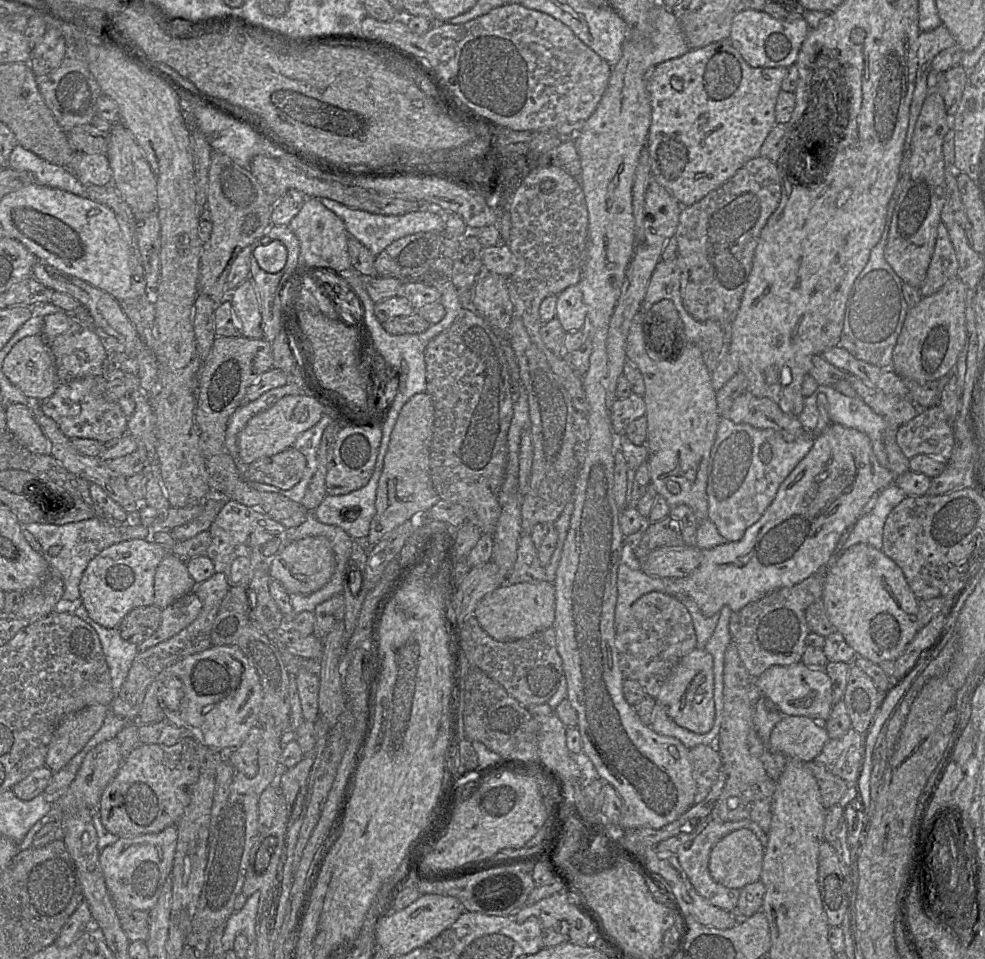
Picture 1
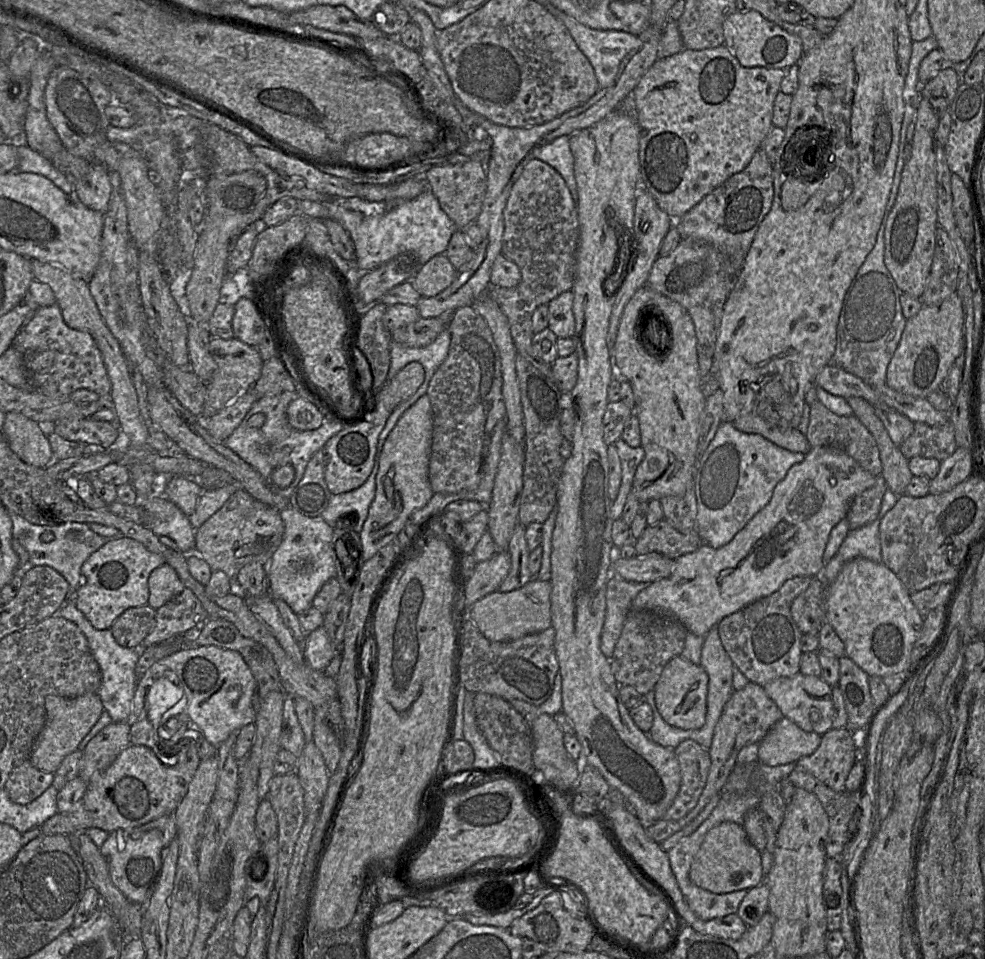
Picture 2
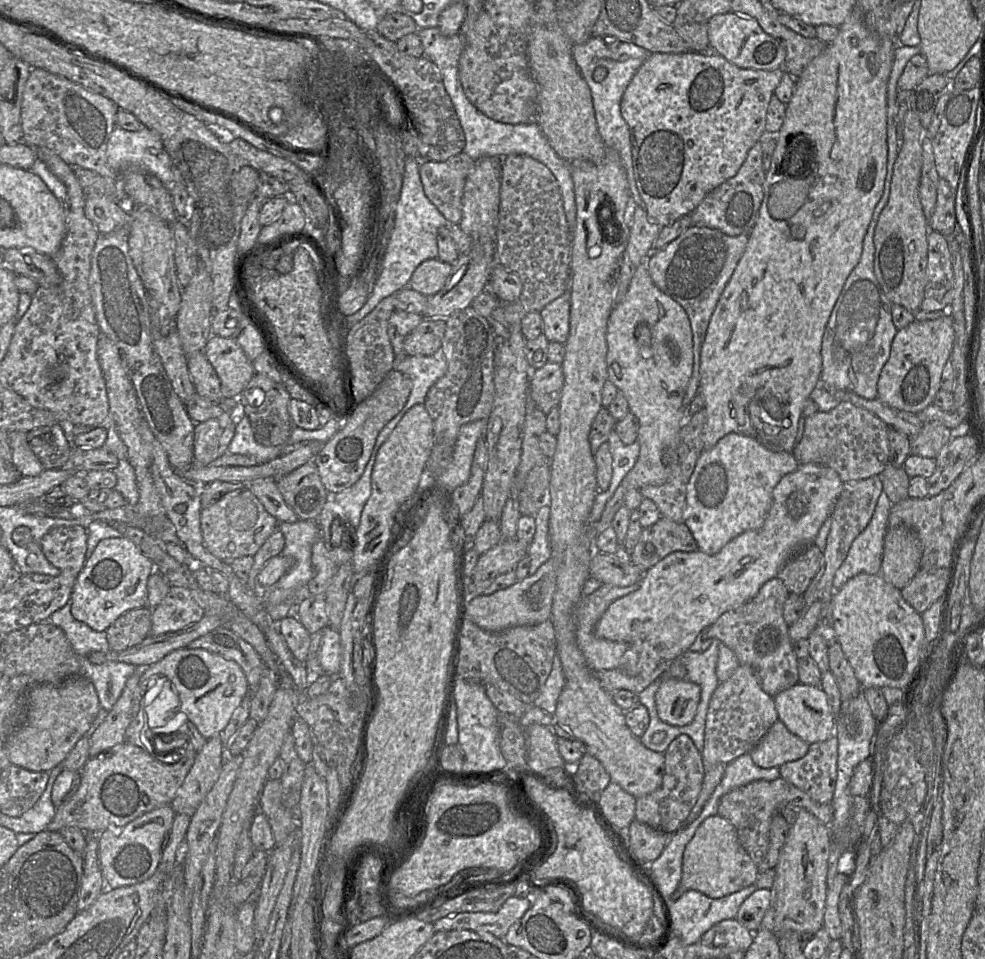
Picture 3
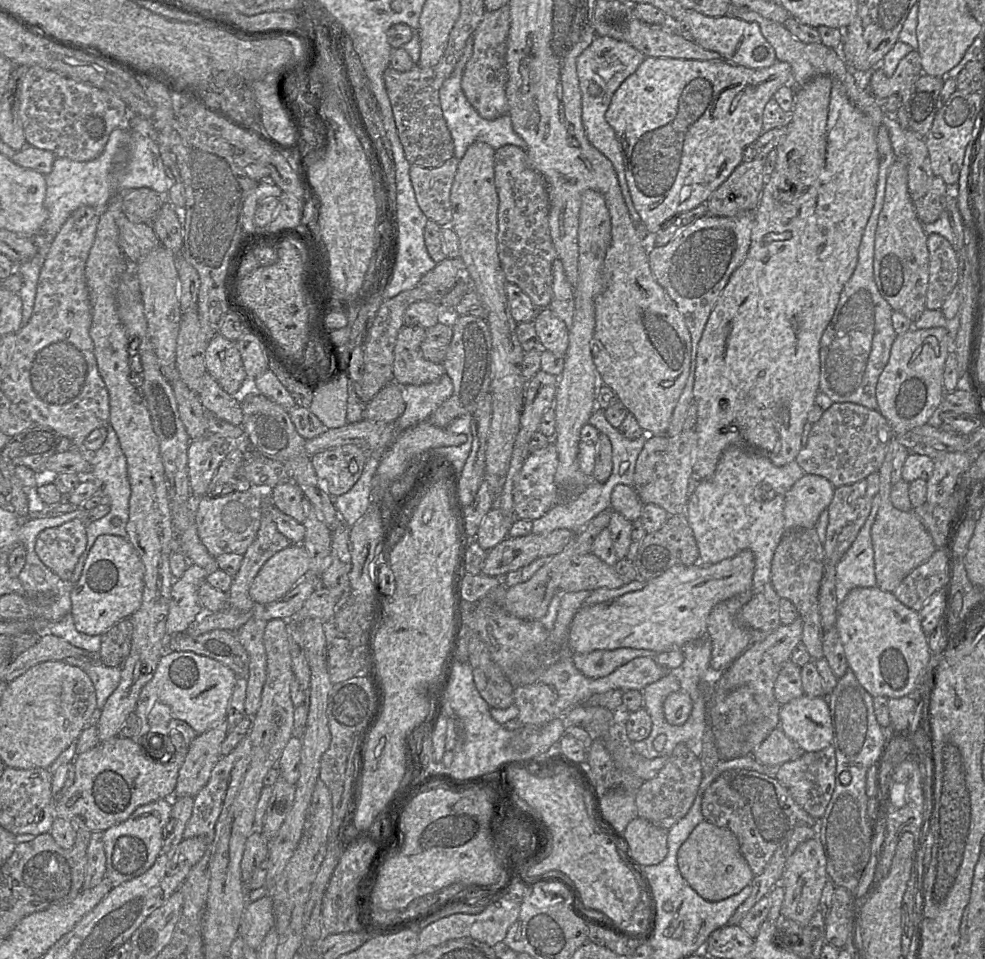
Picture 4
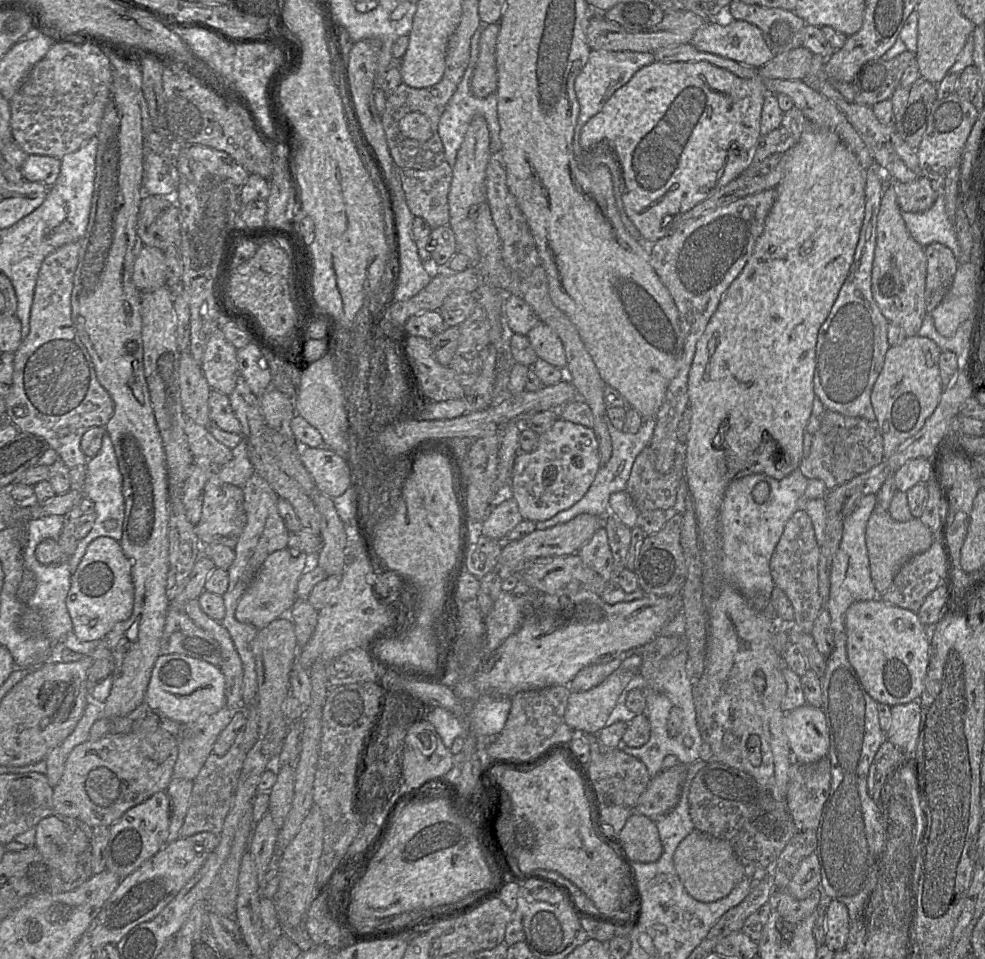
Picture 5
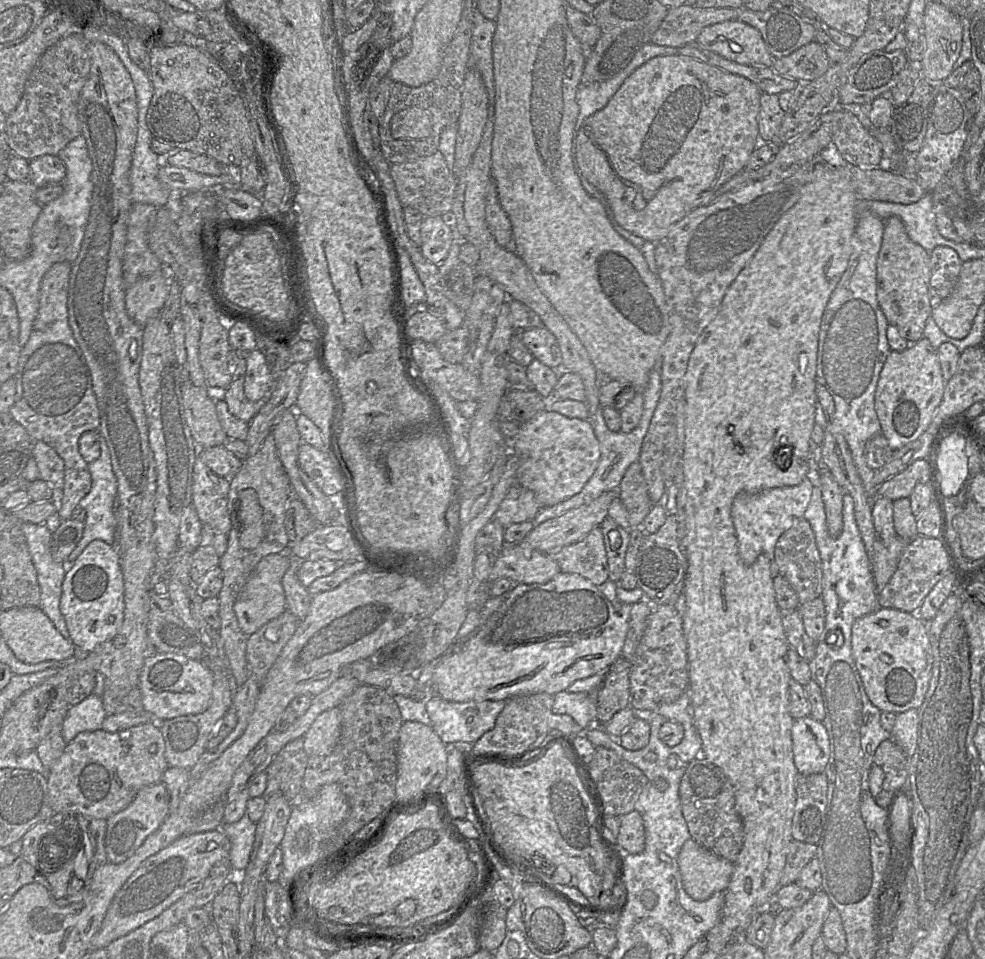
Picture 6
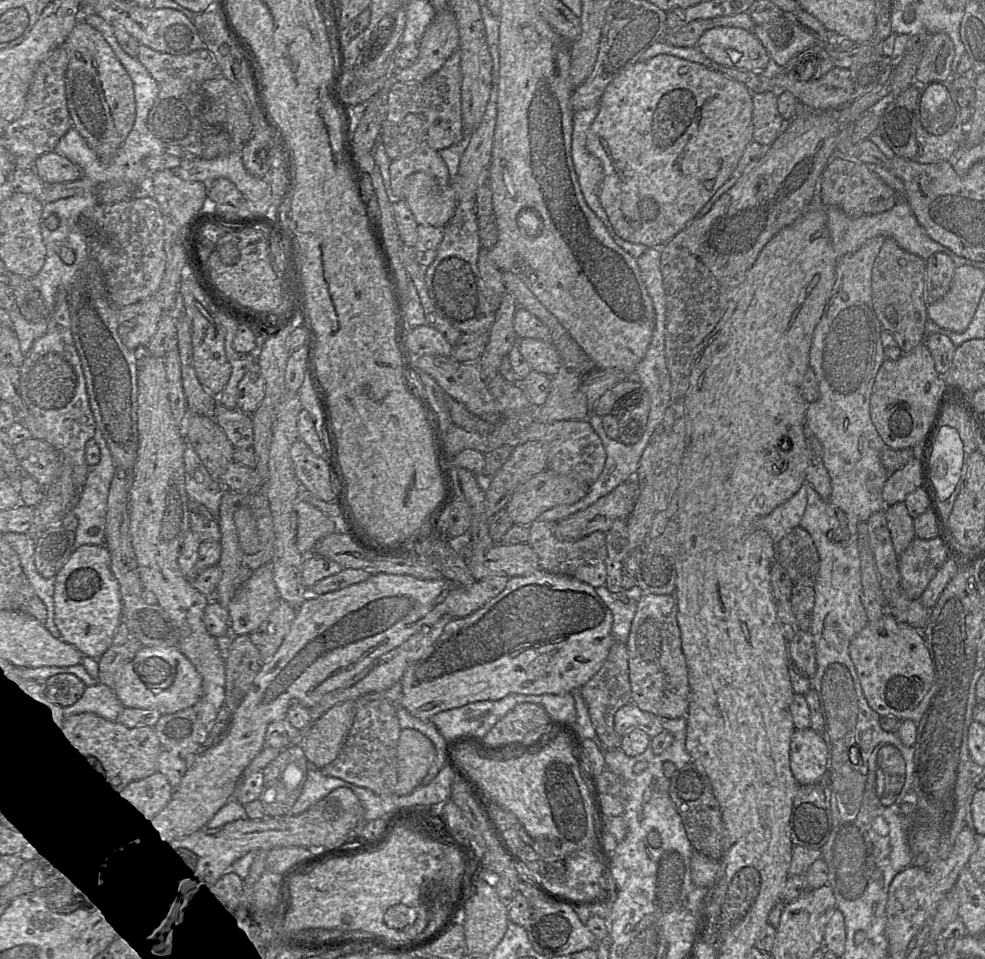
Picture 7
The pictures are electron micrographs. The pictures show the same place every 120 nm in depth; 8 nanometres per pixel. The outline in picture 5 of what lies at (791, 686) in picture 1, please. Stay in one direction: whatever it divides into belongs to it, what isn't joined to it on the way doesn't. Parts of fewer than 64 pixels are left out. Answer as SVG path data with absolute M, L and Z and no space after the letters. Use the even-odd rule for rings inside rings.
M805 703L786 712L783 729L795 761L814 763L828 755L830 736L820 707Z

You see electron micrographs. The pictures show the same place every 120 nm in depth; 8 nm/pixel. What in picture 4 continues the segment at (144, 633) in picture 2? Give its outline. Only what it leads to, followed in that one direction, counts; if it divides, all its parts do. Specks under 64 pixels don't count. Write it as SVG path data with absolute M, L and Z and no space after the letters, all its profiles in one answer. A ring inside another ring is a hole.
M130 617L113 625L102 635L99 656L107 667L121 667L130 653L133 624Z

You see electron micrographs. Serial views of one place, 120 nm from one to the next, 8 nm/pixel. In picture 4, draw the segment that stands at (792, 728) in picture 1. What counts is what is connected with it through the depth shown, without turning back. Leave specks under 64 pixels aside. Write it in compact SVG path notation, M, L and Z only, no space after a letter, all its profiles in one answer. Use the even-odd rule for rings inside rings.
M777 727L754 749L752 757L767 767L778 767L801 753L799 747Z

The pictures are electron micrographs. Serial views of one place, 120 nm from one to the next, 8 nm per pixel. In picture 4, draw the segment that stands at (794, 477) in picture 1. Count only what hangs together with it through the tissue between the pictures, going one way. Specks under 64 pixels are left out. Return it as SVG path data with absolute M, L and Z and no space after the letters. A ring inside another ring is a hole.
M805 473L785 495L786 532L815 528L821 512L828 509L834 490L835 487L826 478ZM750 550L713 565L700 563L691 566L675 565L662 575L645 583L642 590L590 606L582 606L574 615L566 648L571 653L590 653L595 650L634 648L663 653L681 647L706 635L706 622L712 608L719 602L750 590L754 571L754 556Z

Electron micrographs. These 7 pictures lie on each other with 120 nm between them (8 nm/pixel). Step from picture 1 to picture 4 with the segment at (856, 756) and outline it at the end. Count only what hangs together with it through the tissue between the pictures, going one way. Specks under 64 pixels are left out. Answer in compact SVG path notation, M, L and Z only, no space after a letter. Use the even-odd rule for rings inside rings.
M832 745L815 752L801 752L797 757L774 769L774 777L790 793L792 798L810 816L820 819L835 788L836 757Z

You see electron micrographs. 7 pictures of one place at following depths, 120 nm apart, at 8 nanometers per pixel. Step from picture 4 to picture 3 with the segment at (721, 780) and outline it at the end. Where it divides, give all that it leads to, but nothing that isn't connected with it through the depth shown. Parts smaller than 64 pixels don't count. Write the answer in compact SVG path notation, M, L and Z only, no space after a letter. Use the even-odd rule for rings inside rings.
M781 777L772 781L753 781L724 794L720 798L717 815L725 818L735 827L740 844L752 861L759 865L768 850L772 818L786 804L794 804L807 810L826 825L830 824L833 819L833 808L830 803L821 804L812 800L805 792Z

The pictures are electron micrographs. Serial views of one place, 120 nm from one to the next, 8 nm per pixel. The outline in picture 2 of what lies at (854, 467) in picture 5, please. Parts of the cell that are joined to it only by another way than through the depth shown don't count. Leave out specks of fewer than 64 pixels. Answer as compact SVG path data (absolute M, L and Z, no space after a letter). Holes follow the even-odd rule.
M816 400L810 407L810 420L806 438L812 448L833 447L841 449L856 460L859 465L873 476L882 476L882 463L877 443L868 429L853 414L839 416Z

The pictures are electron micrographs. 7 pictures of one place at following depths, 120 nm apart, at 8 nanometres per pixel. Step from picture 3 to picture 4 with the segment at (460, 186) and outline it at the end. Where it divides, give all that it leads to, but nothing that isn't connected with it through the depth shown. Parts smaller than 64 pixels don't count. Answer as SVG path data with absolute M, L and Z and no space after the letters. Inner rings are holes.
M452 156L435 168L410 166L416 201L425 216L440 227L450 226L452 220L450 191L458 164L459 159Z

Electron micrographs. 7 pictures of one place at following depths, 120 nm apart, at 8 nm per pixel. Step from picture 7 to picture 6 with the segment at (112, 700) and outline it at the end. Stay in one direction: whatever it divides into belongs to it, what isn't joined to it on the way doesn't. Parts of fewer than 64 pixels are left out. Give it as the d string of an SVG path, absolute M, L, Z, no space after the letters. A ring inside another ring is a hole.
M94 693L77 705L71 706L62 724L65 742L70 742L81 732L101 729L107 715L102 697Z

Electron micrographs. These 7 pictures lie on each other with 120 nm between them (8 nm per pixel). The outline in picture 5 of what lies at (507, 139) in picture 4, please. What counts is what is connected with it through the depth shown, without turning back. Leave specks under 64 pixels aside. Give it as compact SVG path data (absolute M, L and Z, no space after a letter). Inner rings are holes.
M482 25L473 34L470 42L470 57L468 66L464 72L464 75L459 82L456 91L450 98L438 124L438 134L441 138L444 149L444 160L453 168L457 152L463 142L465 133L469 127L470 122L475 116L482 116L487 123L490 138L490 151L496 152L501 149L500 141L500 125L497 116L497 96L496 93L490 94L485 98L475 97L470 89L470 81L477 63L479 54L479 40L482 30Z

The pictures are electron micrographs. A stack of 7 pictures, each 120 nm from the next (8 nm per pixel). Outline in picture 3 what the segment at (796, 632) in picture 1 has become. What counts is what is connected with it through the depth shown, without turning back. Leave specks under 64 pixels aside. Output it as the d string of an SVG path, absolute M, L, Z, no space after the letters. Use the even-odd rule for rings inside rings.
M774 577L765 582L752 599L724 612L709 627L711 638L729 647L739 664L751 667L763 691L773 698L799 682L798 658L788 634L789 625L783 618L783 605L789 595L783 581Z

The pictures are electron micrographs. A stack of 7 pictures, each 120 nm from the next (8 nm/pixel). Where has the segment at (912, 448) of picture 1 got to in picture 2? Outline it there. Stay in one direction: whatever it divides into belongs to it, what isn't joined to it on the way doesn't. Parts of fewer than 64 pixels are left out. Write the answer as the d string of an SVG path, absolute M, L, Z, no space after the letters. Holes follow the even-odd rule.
M950 421L938 426L915 422L912 434L899 447L907 459L920 456L943 461L957 448L953 425Z

